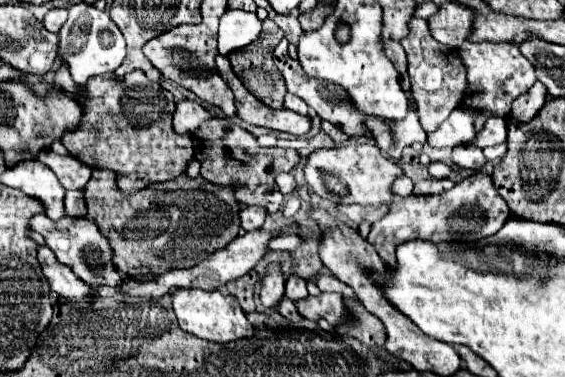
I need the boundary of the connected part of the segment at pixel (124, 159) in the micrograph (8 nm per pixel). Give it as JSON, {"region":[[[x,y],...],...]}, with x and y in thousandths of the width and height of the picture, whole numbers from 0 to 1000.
{"region":[[[120,167],[92,194],[92,215],[120,241],[145,284],[145,321],[135,342],[113,353],[110,379],[120,406],[156,443],[202,448],[212,464],[216,507],[251,501],[258,485],[308,475],[329,454],[329,432],[343,416],[343,369],[315,358],[304,342],[312,273],[301,241],[280,215],[262,210],[248,183],[230,188],[216,210],[205,199],[170,199],[149,225],[135,225],[120,188]]]}

